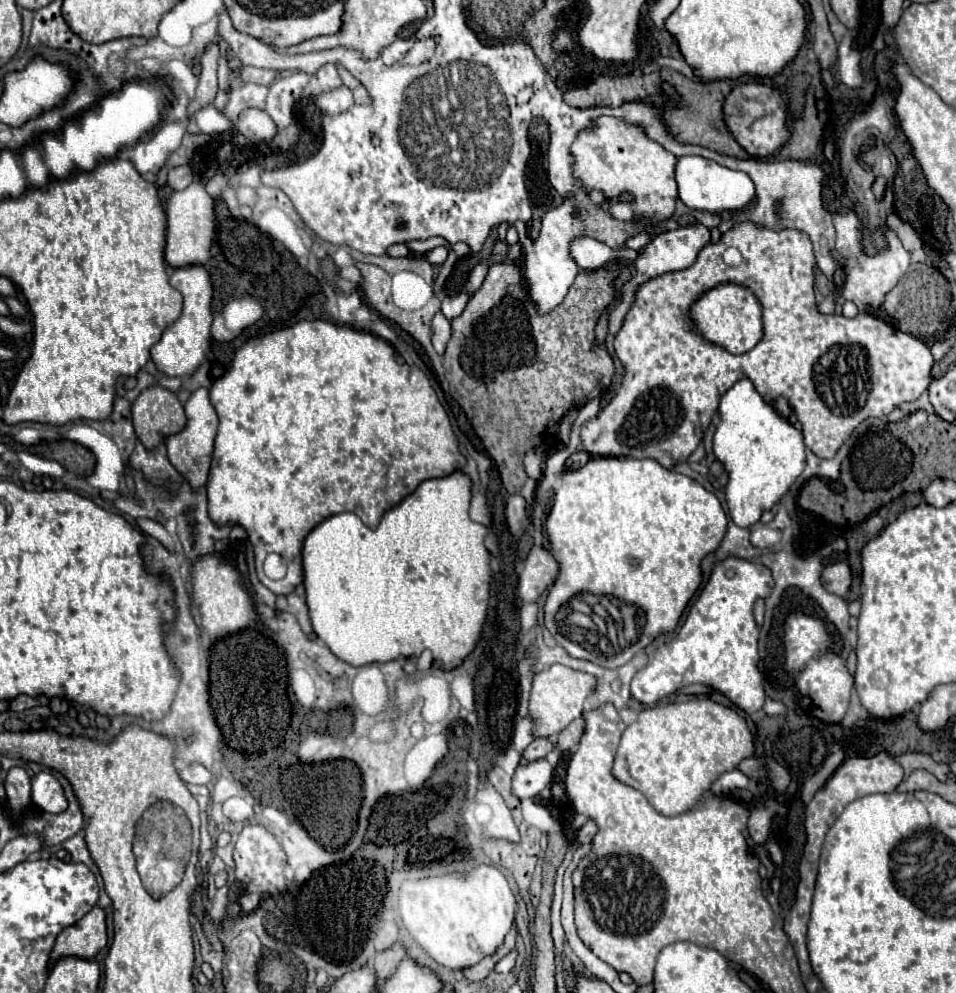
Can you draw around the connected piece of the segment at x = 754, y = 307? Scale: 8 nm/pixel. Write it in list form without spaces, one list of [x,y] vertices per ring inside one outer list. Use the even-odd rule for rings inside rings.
[[[725,283],[725,289],[705,291],[689,309],[689,319],[697,323],[697,331],[701,331],[709,343],[721,343],[721,347],[733,355],[743,355],[761,341],[761,303],[757,303],[749,287],[741,287],[739,283]]]

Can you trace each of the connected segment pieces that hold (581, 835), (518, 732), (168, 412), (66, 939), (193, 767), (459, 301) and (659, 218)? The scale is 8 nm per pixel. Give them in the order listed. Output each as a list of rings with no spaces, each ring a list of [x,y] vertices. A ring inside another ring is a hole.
[[[589,819],[577,833],[577,843],[591,843],[593,837],[597,835],[597,825],[593,823],[593,819]]]
[[[525,715],[517,721],[517,729],[515,729],[515,737],[513,737],[513,745],[517,751],[525,751],[525,747],[533,741],[533,717]]]
[[[159,385],[141,391],[131,413],[137,439],[147,449],[157,449],[169,435],[175,435],[185,427],[185,411],[177,401],[177,395]]]
[[[95,905],[83,919],[79,919],[73,927],[61,931],[51,951],[49,967],[55,959],[65,955],[93,959],[97,951],[107,945],[107,927],[105,927],[105,911]]]
[[[189,763],[189,765],[181,767],[177,773],[185,783],[193,783],[193,785],[207,785],[211,781],[209,769],[205,769],[199,763]]]
[[[461,291],[461,293],[457,293],[457,295],[445,295],[443,301],[441,301],[441,311],[443,311],[443,315],[445,315],[449,321],[455,319],[455,317],[459,317],[461,311],[467,307],[469,299],[471,299],[471,295],[469,295],[467,291]]]
[[[609,115],[591,119],[589,127],[583,129],[573,141],[571,157],[573,177],[581,181],[585,193],[599,189],[609,201],[621,197],[623,193],[633,197],[629,203],[620,202],[609,206],[608,213],[613,219],[659,227],[659,223],[665,223],[675,213],[677,157],[665,151],[665,147],[659,143],[653,143],[653,139],[649,139],[641,127],[629,127],[629,121]]]

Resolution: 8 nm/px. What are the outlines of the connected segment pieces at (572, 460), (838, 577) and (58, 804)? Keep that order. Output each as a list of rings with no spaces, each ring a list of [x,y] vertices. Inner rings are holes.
[[[577,451],[577,453],[573,453],[569,459],[567,459],[567,469],[579,469],[579,467],[583,467],[587,461],[591,459],[591,455],[587,453],[587,451]]]
[[[833,563],[827,565],[823,569],[823,583],[827,587],[827,591],[839,595],[839,597],[847,597],[849,587],[851,587],[851,569],[847,563]]]
[[[41,771],[33,777],[31,799],[39,809],[47,813],[61,813],[67,809],[67,799],[61,789],[61,783],[47,771]]]

